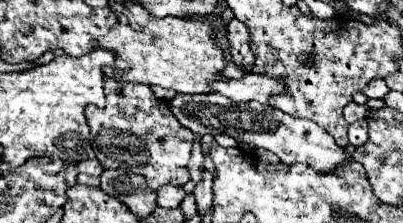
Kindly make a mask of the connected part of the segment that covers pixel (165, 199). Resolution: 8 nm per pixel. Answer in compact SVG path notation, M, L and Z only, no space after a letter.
M164 185L156 191L158 195L158 205L160 207L178 207L184 197L188 195L188 191L184 191L182 187L176 187L176 185Z

